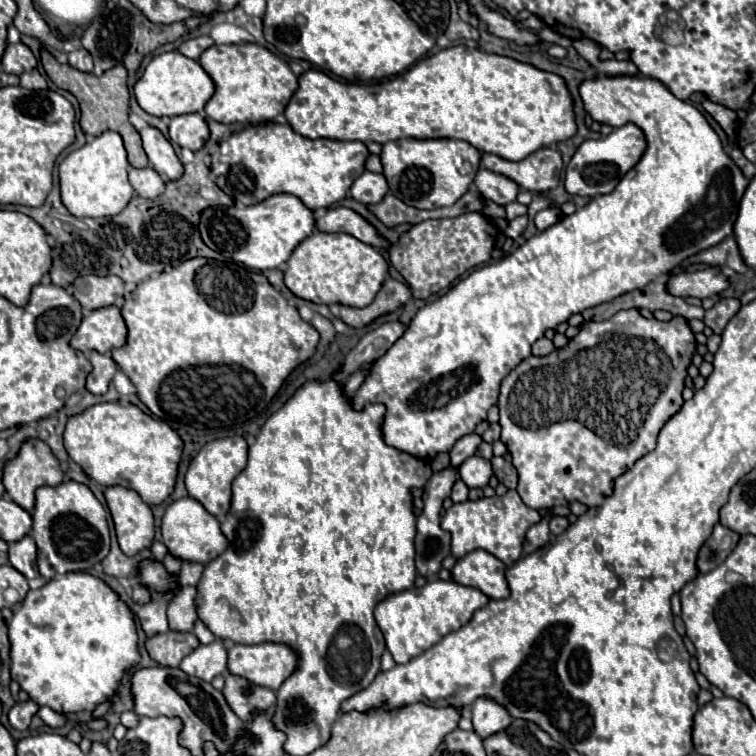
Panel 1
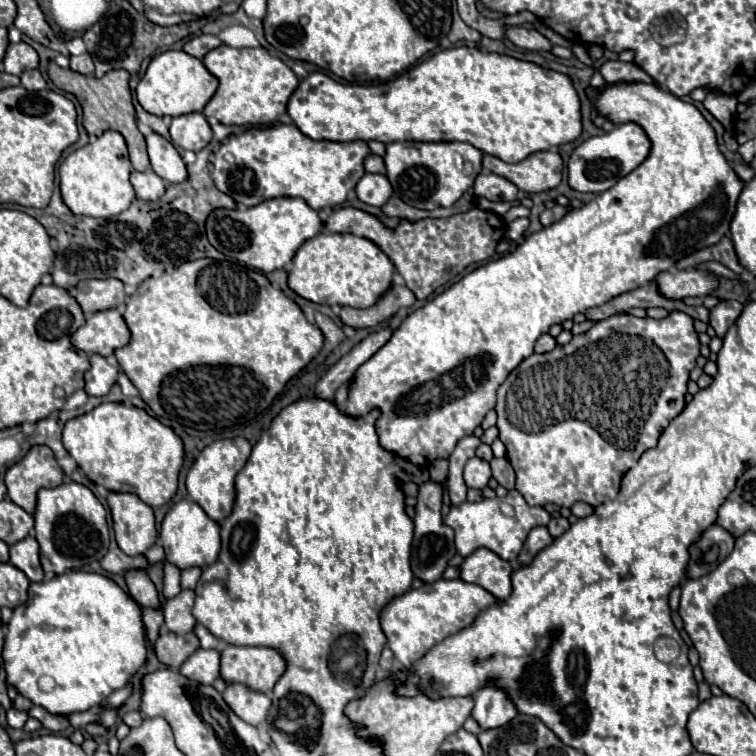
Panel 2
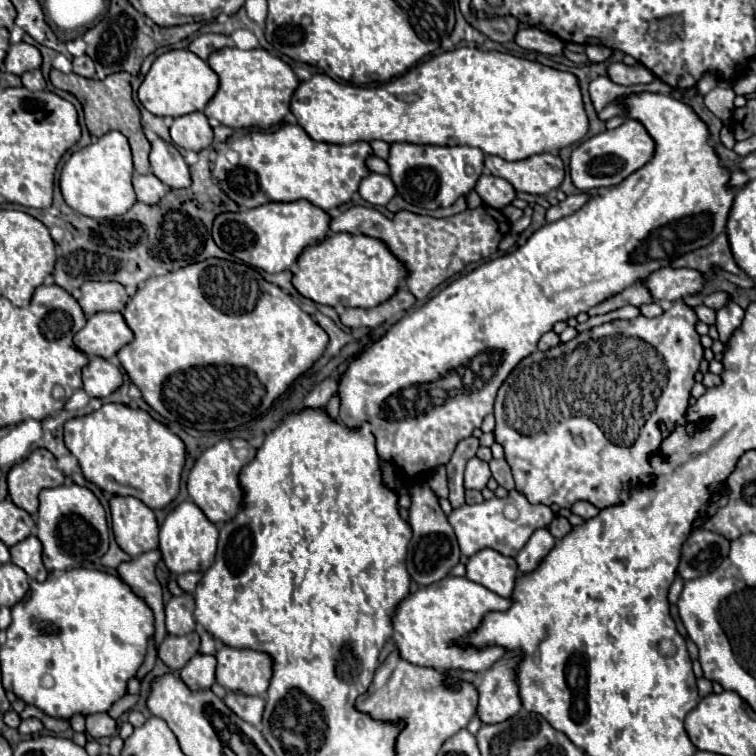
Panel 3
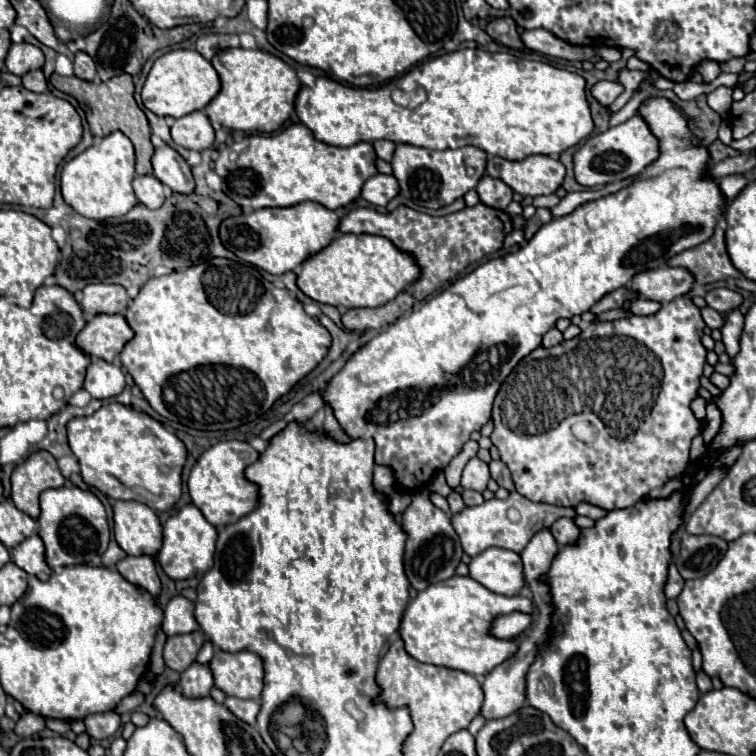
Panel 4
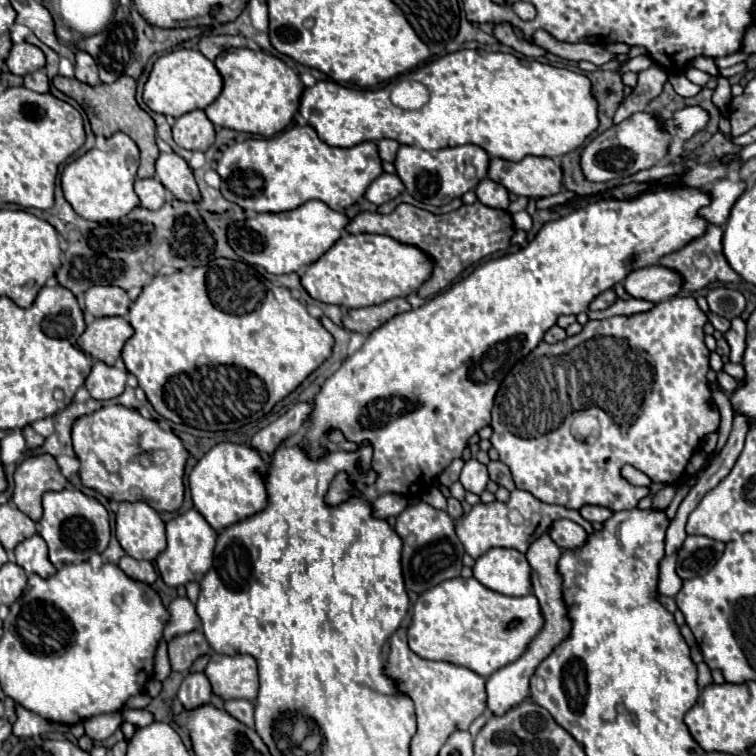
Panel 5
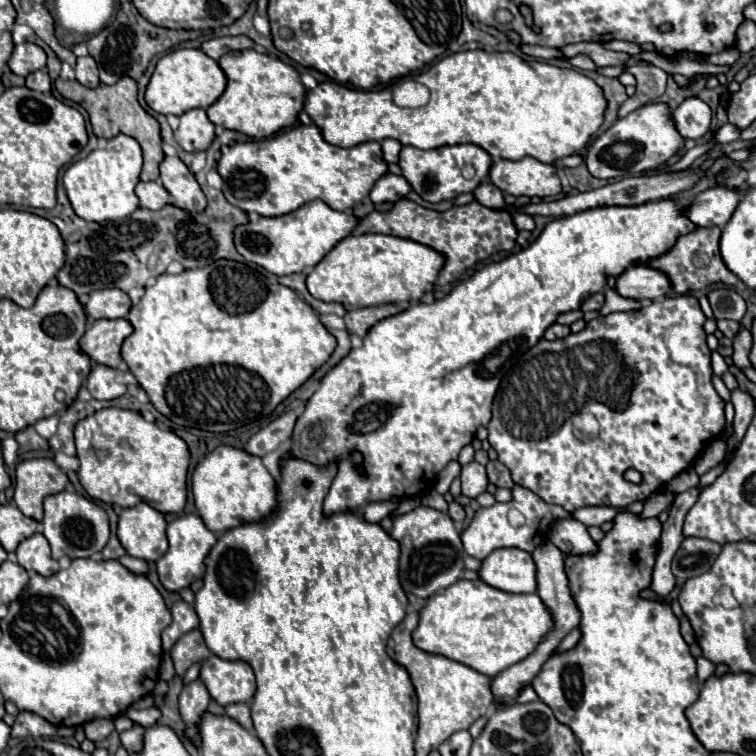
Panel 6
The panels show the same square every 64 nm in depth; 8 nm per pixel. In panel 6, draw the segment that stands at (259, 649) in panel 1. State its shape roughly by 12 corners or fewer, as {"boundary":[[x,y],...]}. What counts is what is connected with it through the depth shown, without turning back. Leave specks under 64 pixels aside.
{"boundary":[[202,662],[200,680],[220,706],[250,704],[256,678],[246,662]]}

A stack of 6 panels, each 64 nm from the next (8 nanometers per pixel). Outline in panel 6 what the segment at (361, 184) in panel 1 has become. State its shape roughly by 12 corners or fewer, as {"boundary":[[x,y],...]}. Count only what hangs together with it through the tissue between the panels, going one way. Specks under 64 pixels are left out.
{"boundary":[[386,174],[374,184],[374,204],[398,202],[410,190],[404,176]]}

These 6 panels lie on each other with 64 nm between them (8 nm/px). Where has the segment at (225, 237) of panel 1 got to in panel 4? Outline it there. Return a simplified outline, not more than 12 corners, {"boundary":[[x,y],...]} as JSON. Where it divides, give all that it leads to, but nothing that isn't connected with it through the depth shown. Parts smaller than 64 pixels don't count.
{"boundary":[[318,202],[226,218],[222,244],[270,274],[298,268],[338,234]]}

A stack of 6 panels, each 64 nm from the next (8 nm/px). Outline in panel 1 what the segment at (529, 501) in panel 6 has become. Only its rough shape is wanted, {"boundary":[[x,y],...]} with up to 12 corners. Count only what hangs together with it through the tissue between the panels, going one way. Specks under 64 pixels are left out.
{"boundary":[[516,490],[452,504],[452,554],[486,550],[512,566],[540,522]]}

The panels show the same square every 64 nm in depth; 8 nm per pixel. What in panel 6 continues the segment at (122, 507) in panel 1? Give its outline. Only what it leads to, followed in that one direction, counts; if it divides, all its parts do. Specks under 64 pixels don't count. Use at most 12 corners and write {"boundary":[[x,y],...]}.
{"boundary":[[146,502],[122,510],[118,540],[156,562],[168,550],[164,514]]}

